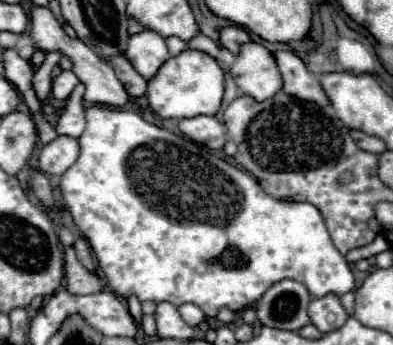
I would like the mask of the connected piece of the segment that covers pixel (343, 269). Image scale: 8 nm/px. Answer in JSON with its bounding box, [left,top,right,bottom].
[59,106,355,316]

